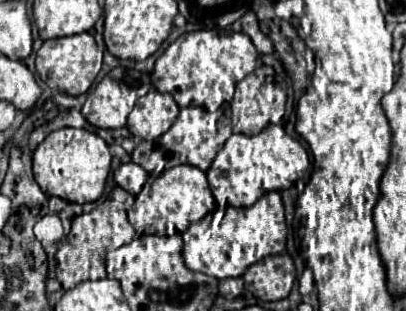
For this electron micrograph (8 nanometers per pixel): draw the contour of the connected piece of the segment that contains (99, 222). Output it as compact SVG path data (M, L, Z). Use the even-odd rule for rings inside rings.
M114 188L114 192L108 198L102 204L98 204L92 212L80 214L74 218L72 230L66 236L66 242L56 252L56 277L60 280L64 290L70 290L80 282L106 278L104 263L106 253L130 243L136 237L136 232L127 217L127 211L134 205L135 196L122 188ZM118 202L122 202L122 204L118 204ZM74 258L76 258L76 262L74 262ZM78 258L82 258L82 260L78 260Z

